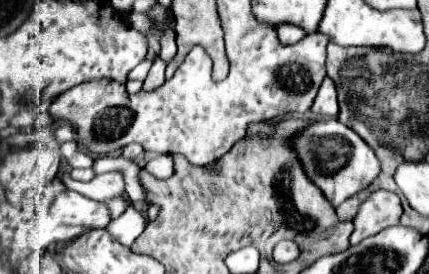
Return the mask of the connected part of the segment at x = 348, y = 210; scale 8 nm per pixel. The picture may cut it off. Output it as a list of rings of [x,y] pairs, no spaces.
[[[351,197],[351,199],[347,199],[345,203],[341,203],[341,205],[339,205],[339,209],[337,209],[339,219],[351,221],[351,219],[357,215],[357,213],[355,213],[355,209],[359,209],[359,205],[361,205],[359,201],[361,201],[359,197],[357,197],[357,199],[355,199],[355,197]]]

